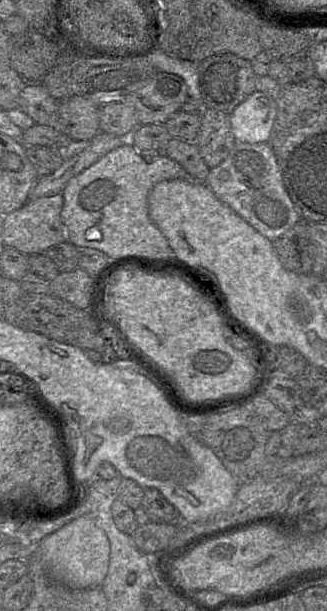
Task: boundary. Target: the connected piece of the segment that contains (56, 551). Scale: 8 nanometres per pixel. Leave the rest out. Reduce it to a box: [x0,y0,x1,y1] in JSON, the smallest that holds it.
[38,517,110,589]

